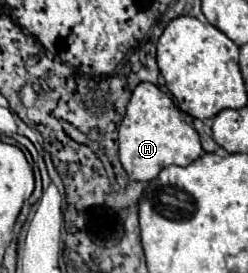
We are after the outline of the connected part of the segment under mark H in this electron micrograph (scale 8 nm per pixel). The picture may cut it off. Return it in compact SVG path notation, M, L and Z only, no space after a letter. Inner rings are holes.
M139 83L119 125L119 159L133 181L151 181L167 165L189 165L201 155L199 133L183 119L183 113L153 83Z

